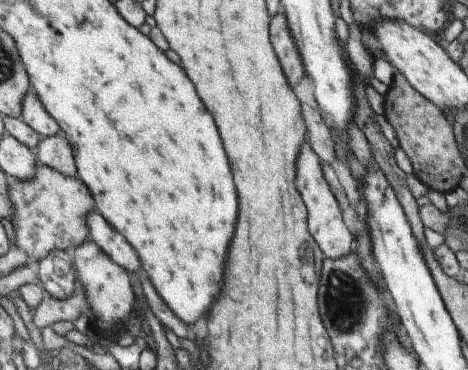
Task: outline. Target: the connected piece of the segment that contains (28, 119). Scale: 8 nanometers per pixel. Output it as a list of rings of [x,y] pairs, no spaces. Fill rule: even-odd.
[[[30,92],[22,98],[22,110],[19,119],[34,132],[37,132],[40,137],[54,136],[60,133],[59,126],[44,110],[38,97],[30,94]]]

